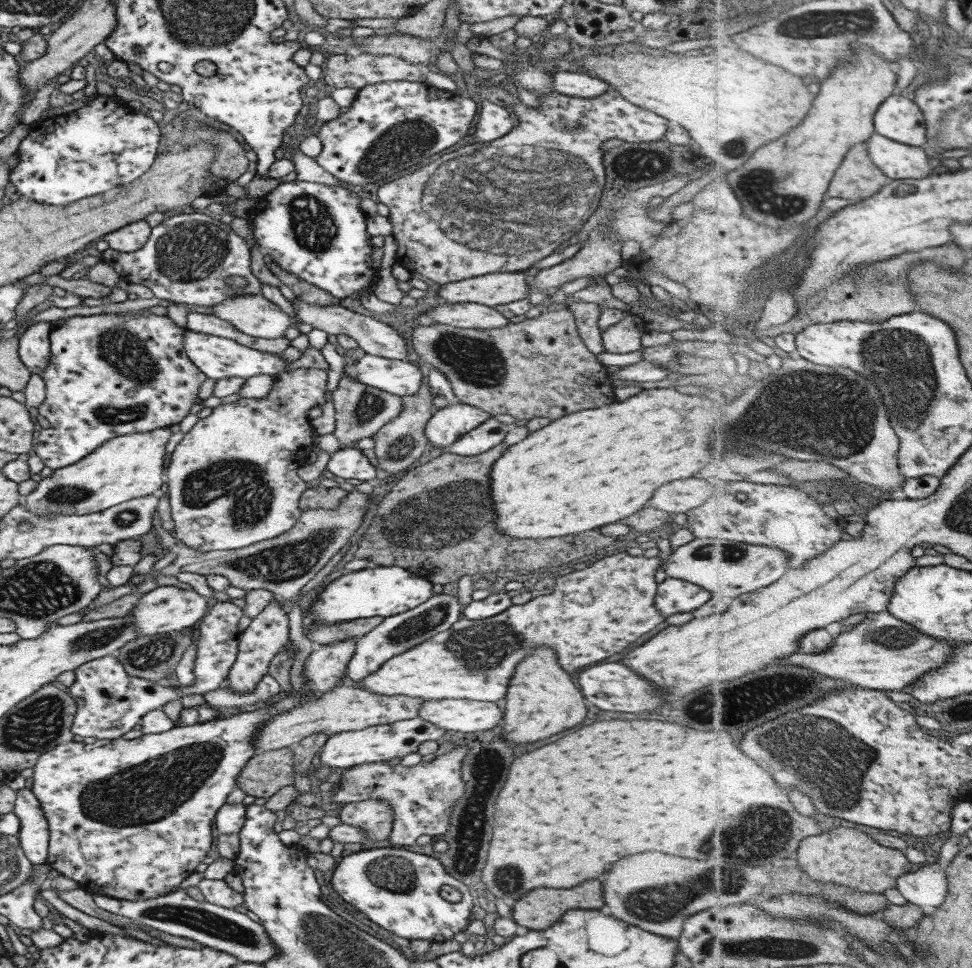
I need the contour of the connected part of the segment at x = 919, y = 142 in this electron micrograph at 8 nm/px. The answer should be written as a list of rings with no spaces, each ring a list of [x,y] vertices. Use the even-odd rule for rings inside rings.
[[[899,93],[877,112],[877,133],[912,146],[926,147],[930,141],[925,111],[917,101]]]

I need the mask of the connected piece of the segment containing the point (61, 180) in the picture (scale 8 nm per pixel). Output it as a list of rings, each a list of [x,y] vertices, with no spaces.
[[[98,94],[80,109],[32,124],[16,152],[20,161],[9,173],[9,183],[16,186],[23,198],[44,205],[70,205],[140,178],[157,157],[160,139],[160,124],[151,116],[134,111],[127,103],[118,103],[113,96]]]

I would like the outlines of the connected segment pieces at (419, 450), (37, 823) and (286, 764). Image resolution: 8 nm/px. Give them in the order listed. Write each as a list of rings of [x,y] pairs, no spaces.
[[[425,383],[410,396],[401,396],[401,413],[390,422],[387,422],[375,435],[374,452],[379,467],[390,474],[397,474],[410,468],[410,465],[423,456],[430,447],[424,426],[433,412],[433,398],[430,387]]]
[[[26,787],[16,790],[16,794],[13,814],[20,819],[20,846],[33,865],[45,864],[49,849],[49,830],[40,801]]]
[[[294,746],[254,755],[237,776],[237,788],[255,798],[268,798],[280,787],[292,785],[286,776],[293,772],[293,752]]]

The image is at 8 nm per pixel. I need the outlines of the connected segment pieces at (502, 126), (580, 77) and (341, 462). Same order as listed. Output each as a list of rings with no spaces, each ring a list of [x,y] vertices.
[[[482,101],[478,122],[474,128],[474,140],[490,142],[508,134],[514,128],[514,116],[504,107]]]
[[[580,70],[560,71],[552,74],[553,90],[563,95],[578,98],[594,98],[609,90],[610,85]]]
[[[340,448],[325,466],[328,472],[350,482],[376,481],[376,467],[362,453],[360,448]]]

